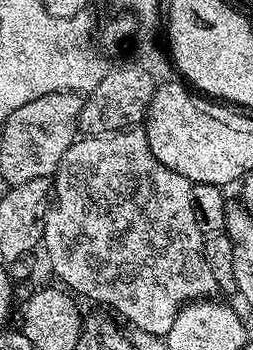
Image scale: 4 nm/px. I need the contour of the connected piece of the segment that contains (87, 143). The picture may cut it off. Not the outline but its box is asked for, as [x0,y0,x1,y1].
[42,128,216,334]

